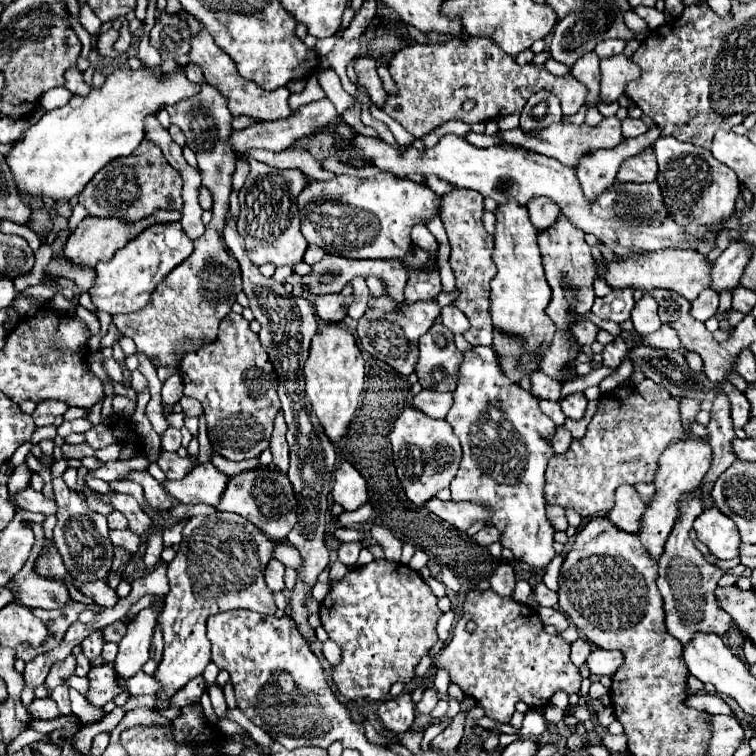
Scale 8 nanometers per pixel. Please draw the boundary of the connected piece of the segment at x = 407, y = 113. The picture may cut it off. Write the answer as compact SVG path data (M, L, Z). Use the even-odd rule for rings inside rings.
M483 37L451 39L445 45L405 47L391 57L389 73L397 85L397 95L387 95L385 107L381 109L399 121L413 137L423 137L451 119L473 125L521 113L527 99L537 91L555 93L561 99L563 115L575 115L587 95L587 87L573 79L573 75L555 77L545 65L519 65L515 57L505 55L493 39ZM465 101L475 103L471 111L463 109Z

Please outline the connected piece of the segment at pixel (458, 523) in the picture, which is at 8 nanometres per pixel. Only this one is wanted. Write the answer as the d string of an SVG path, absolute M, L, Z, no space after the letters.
M433 497L425 505L439 519L449 521L451 525L455 525L461 531L467 531L471 527L471 523L475 523L475 521L481 521L483 525L487 525L489 515L493 515L493 511L489 511L489 507L485 507L481 503L479 505L477 503L455 503L455 501L439 501L437 497Z

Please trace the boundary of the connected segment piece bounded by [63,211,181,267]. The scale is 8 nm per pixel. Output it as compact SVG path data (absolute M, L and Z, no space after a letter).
M157 211L155 215L139 221L139 223L123 223L119 219L113 217L85 217L79 227L69 235L67 245L63 249L63 257L69 259L69 263L75 263L77 267L95 267L99 261L109 261L113 259L115 251L125 247L125 243L129 239L133 239L135 235L139 235L143 229L147 229L153 223L169 223L169 221L179 221L181 213L179 211Z

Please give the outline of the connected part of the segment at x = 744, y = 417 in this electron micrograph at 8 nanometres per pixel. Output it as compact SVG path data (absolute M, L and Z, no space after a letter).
M731 383L723 385L725 395L731 401L731 417L733 417L733 425L743 429L745 423L749 421L749 401L745 399L745 395L741 391L737 391Z

